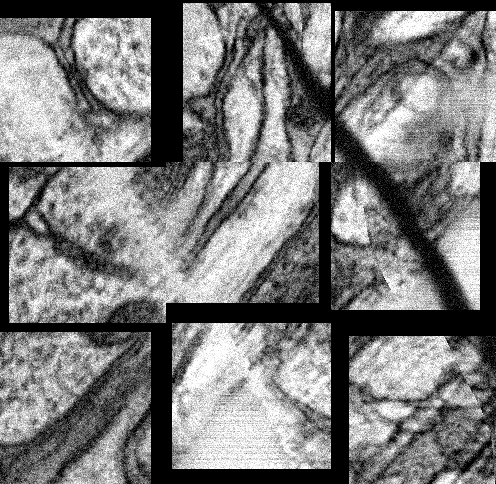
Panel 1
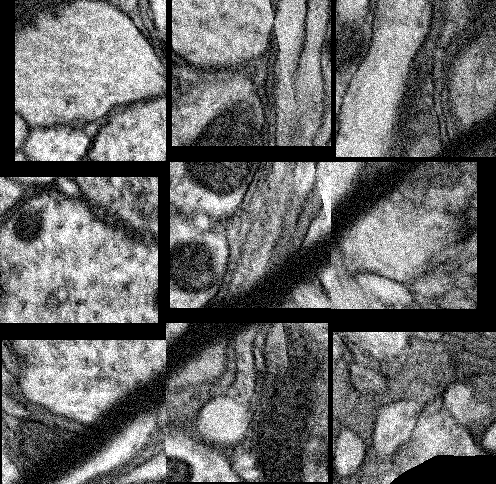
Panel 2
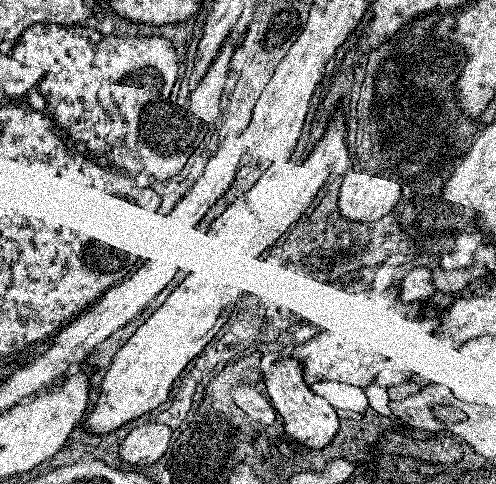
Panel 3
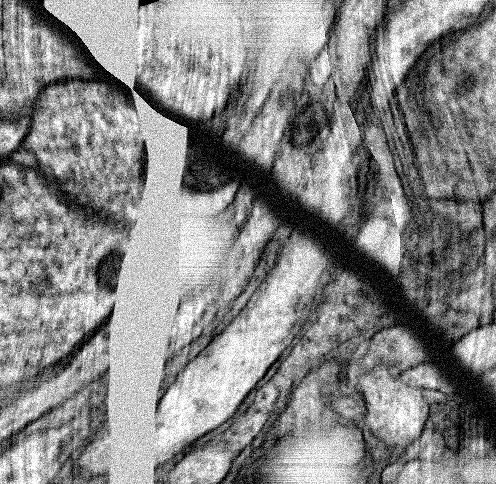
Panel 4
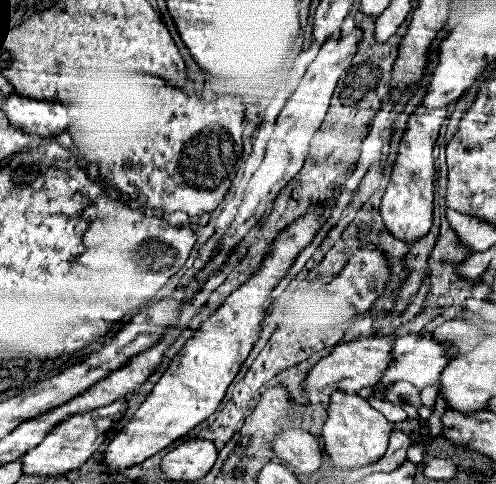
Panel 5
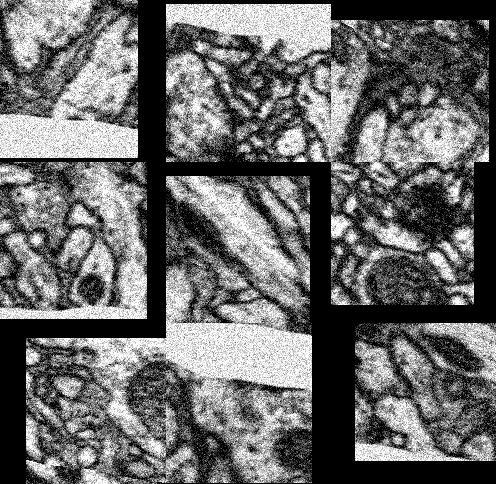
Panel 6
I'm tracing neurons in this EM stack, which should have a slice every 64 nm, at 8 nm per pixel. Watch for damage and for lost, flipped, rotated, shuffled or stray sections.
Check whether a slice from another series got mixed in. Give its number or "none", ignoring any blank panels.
6

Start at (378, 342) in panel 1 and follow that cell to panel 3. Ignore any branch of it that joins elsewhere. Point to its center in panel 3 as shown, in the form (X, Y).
(354, 355)

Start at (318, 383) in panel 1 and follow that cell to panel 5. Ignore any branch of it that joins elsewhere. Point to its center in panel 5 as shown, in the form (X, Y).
(356, 434)

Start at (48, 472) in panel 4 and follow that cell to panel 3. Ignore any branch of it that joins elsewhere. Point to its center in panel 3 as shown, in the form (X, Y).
(30, 434)

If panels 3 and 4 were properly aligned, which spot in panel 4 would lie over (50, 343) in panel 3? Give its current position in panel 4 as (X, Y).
(66, 362)

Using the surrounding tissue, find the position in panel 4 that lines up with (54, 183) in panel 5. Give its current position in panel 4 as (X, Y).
(18, 206)

